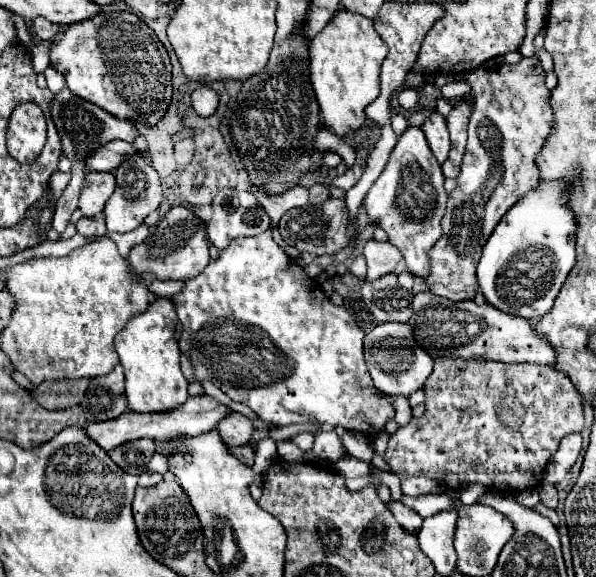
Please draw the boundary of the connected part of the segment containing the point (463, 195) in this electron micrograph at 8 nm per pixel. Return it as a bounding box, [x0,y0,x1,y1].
[426,58,552,302]

